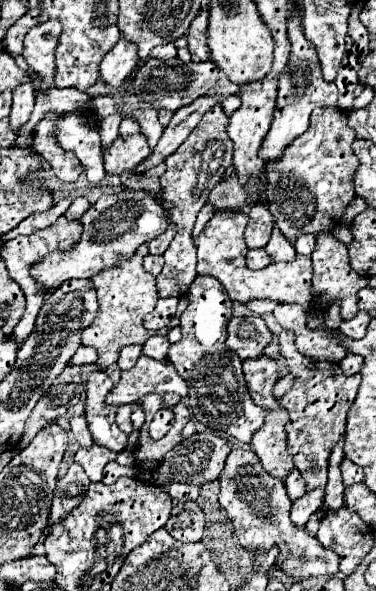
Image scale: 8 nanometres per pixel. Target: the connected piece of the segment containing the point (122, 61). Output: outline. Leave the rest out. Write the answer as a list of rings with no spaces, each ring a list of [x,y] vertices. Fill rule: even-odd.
[[[121,38],[115,44],[115,48],[111,48],[101,60],[101,70],[99,70],[101,80],[113,88],[119,88],[131,76],[137,64],[139,64],[139,58],[135,52],[135,44]]]

